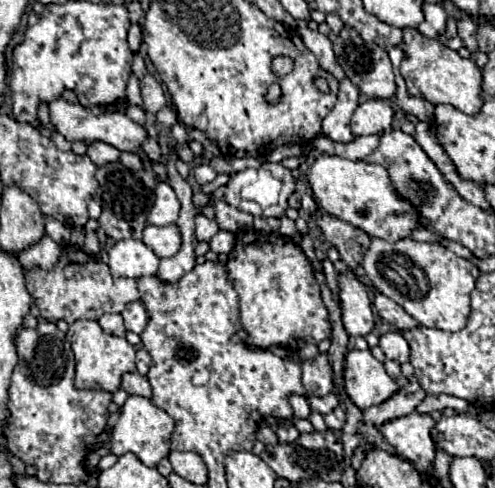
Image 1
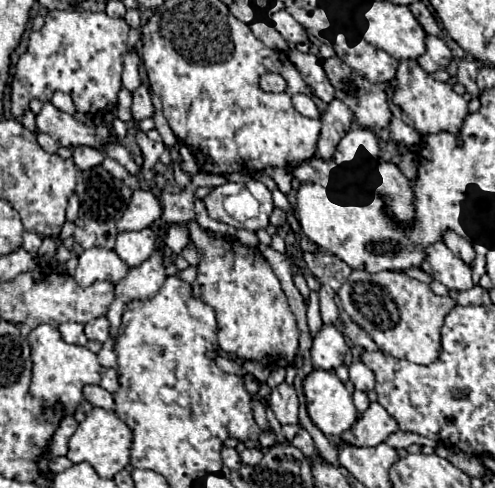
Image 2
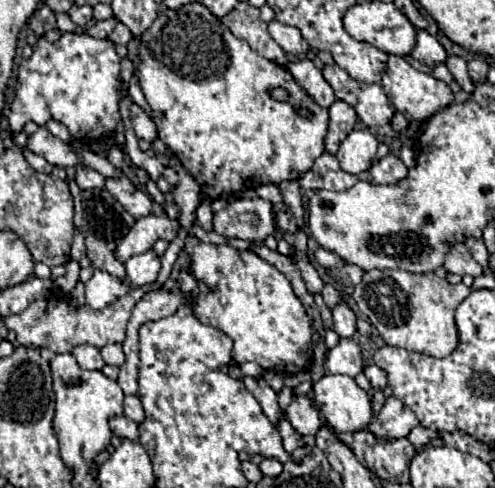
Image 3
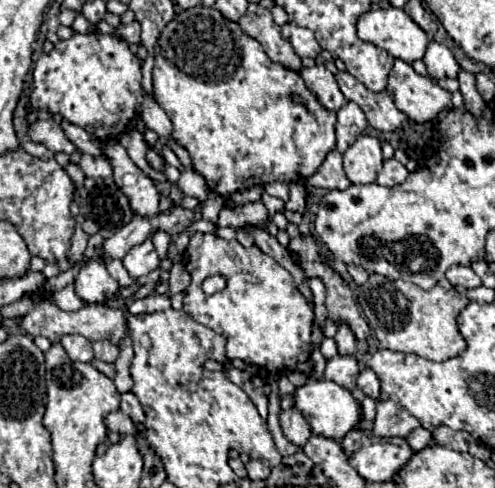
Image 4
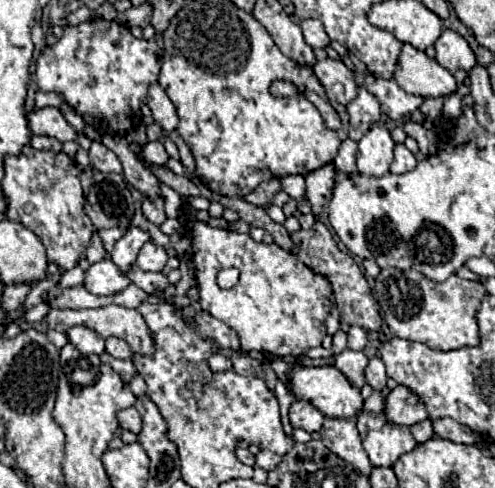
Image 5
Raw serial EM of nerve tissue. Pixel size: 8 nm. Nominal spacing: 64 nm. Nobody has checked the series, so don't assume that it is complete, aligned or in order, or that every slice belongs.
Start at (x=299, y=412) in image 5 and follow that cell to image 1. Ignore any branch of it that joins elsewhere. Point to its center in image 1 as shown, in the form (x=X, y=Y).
(x=317, y=373)

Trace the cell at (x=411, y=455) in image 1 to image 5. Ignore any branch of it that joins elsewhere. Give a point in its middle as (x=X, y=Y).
(x=385, y=443)

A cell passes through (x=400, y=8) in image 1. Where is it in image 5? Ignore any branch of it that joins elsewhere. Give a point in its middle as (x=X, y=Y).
(x=411, y=22)

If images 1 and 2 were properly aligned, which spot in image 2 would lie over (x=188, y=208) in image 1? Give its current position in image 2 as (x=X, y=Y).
(x=164, y=212)

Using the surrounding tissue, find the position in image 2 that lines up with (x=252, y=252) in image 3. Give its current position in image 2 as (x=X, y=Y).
(x=243, y=238)

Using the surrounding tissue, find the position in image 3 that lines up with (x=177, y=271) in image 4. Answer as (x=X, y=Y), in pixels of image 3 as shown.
(x=179, y=277)

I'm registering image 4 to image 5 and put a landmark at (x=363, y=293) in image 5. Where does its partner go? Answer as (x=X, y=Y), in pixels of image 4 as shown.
(x=353, y=302)

